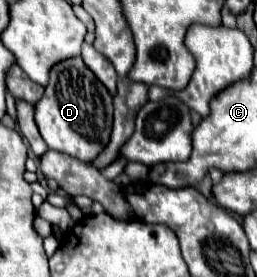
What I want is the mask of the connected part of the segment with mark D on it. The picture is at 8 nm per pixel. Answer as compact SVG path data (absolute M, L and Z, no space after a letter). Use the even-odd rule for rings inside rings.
M81 57L61 61L51 69L45 95L35 105L35 121L49 149L77 157L79 161L93 161L109 143L113 125L113 99L109 91L93 77Z

